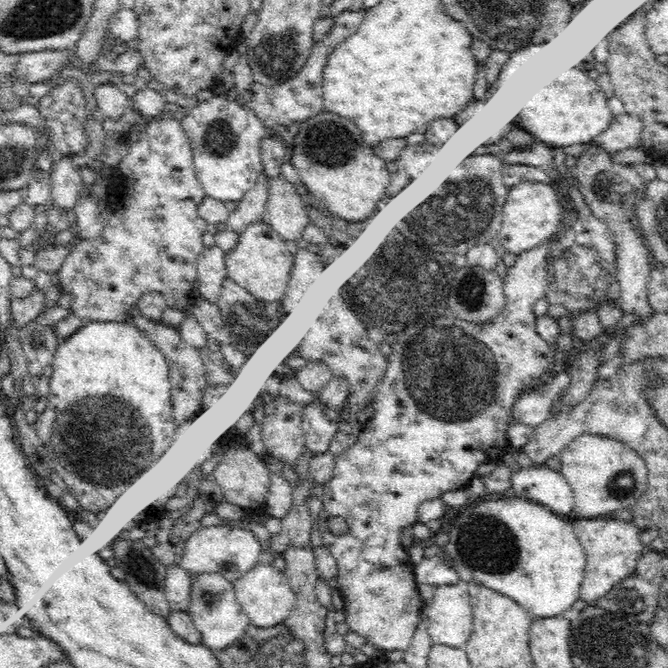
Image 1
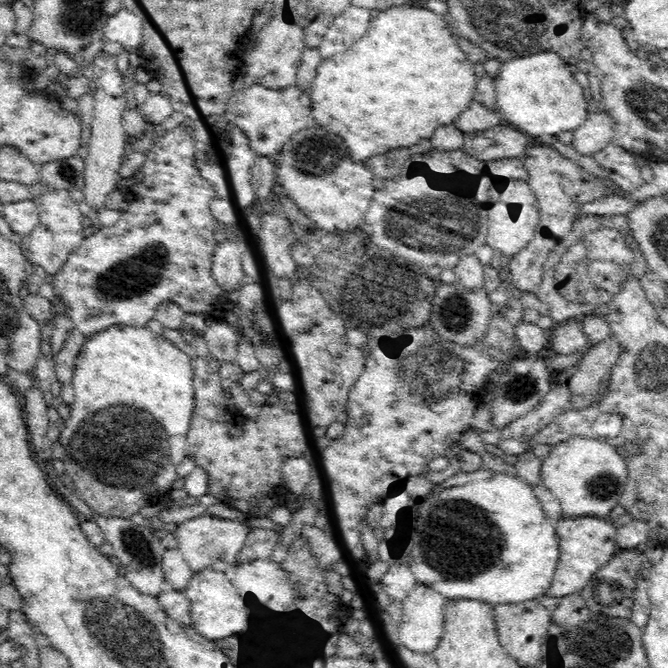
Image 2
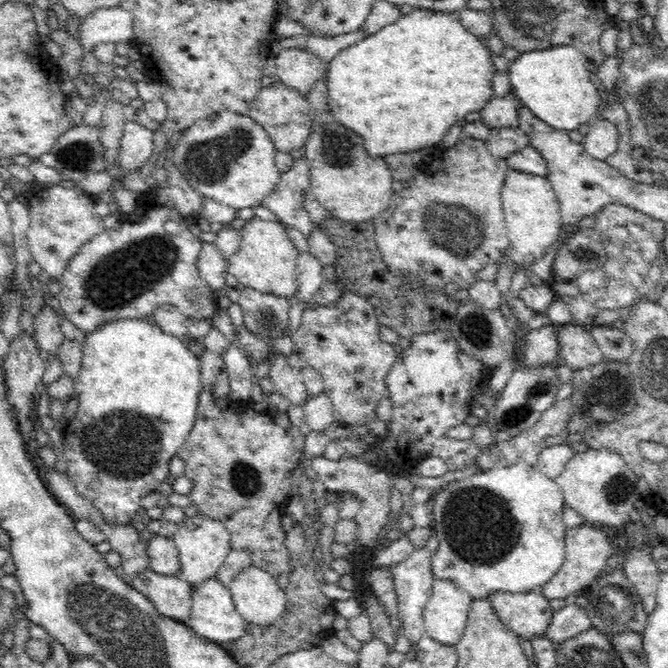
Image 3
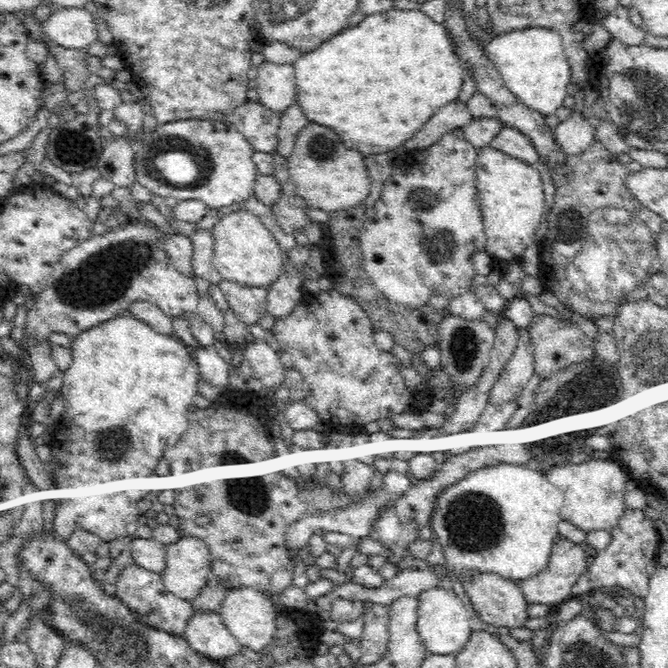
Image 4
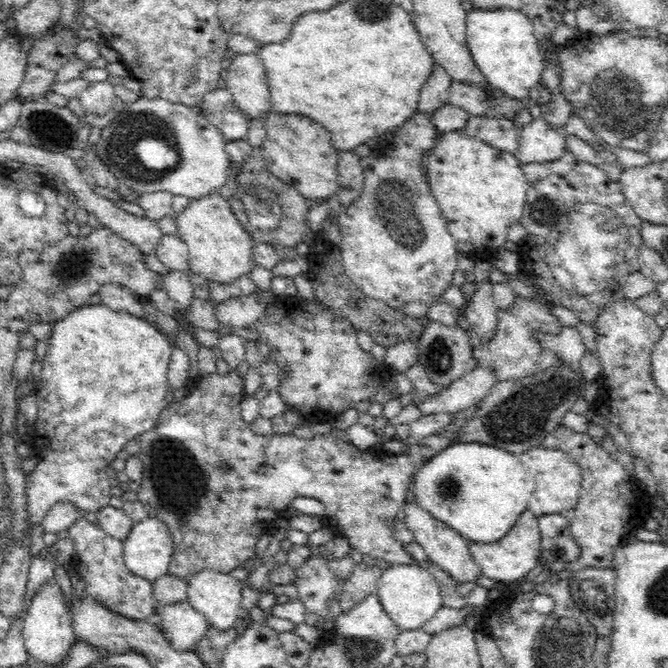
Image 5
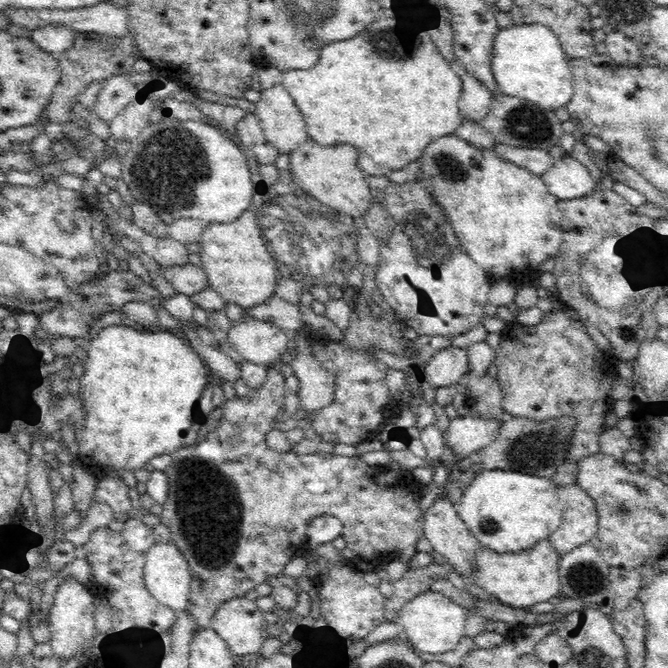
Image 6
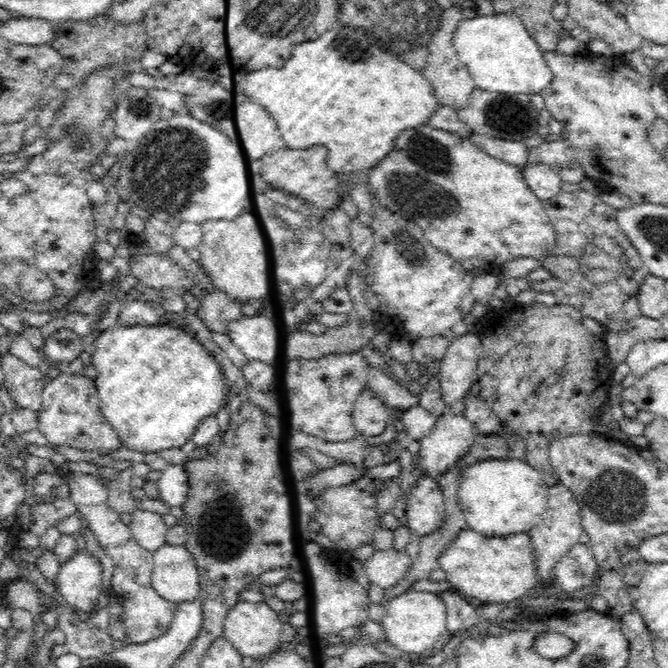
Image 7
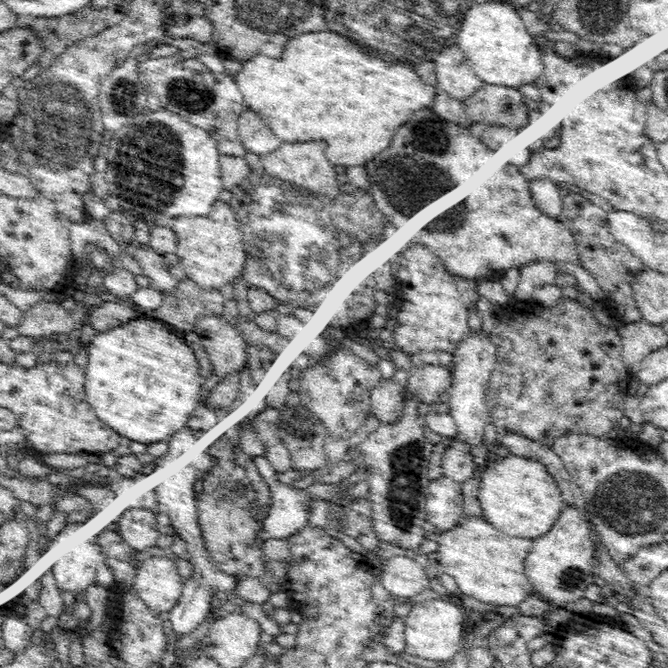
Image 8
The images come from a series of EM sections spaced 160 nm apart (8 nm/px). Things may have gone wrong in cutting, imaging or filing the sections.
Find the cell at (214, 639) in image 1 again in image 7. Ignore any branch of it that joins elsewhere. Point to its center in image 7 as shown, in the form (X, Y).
(222, 666)

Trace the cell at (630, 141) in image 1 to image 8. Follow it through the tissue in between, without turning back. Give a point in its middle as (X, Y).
(549, 201)

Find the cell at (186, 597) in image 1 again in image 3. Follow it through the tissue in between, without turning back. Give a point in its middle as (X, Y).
(163, 557)

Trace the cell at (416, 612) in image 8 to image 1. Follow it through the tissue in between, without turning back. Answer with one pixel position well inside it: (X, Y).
(449, 618)

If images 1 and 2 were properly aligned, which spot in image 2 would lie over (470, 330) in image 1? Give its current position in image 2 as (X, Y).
(453, 329)

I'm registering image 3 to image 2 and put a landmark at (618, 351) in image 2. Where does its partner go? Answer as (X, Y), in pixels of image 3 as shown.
(634, 353)

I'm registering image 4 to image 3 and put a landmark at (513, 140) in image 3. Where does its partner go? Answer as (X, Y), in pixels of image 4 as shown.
(495, 130)

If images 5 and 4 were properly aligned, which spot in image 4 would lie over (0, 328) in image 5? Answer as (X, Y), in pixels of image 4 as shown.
(23, 340)

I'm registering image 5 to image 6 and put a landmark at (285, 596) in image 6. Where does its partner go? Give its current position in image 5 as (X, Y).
(257, 573)

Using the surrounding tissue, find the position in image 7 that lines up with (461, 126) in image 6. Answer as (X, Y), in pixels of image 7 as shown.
(439, 121)

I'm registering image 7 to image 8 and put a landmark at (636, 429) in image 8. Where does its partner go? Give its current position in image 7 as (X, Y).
(623, 422)

